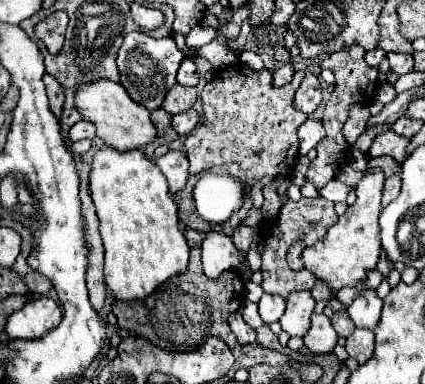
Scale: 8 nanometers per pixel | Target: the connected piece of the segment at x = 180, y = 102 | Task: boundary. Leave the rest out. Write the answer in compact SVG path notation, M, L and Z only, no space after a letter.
M174 84L170 88L170 94L166 94L162 108L166 112L170 112L170 114L180 114L180 112L192 108L194 102L196 102L196 98L198 98L196 88L186 88L186 86Z

